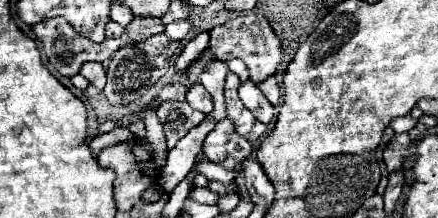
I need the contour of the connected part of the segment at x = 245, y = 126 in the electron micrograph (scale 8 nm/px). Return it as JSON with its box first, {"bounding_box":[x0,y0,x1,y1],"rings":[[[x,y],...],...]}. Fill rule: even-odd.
{"bounding_box":[226,74,268,142],"rings":[[[230,74],[226,78],[226,118],[230,118],[236,126],[236,132],[240,136],[244,136],[248,142],[256,142],[258,138],[262,138],[268,130],[266,124],[254,120],[254,116],[250,116],[250,112],[246,112],[246,108],[242,108],[242,102],[238,100],[238,86],[240,86],[240,80],[238,76]]]}

